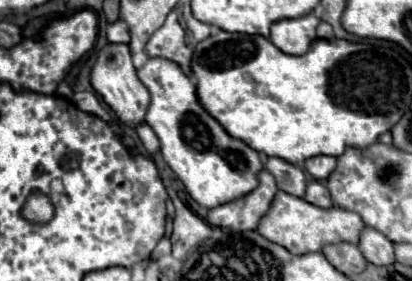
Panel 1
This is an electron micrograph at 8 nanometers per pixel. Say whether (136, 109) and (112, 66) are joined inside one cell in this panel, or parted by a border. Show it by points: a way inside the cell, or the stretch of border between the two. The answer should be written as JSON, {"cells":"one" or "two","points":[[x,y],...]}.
{"cells":"one","points":[[130,102]]}

